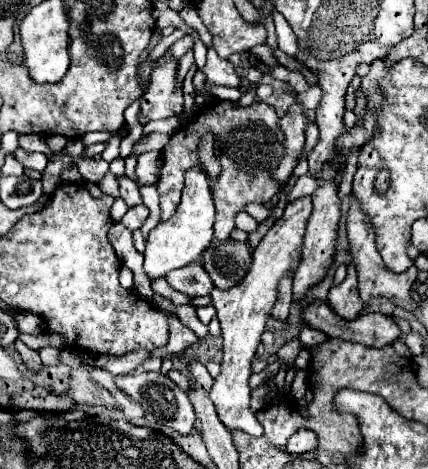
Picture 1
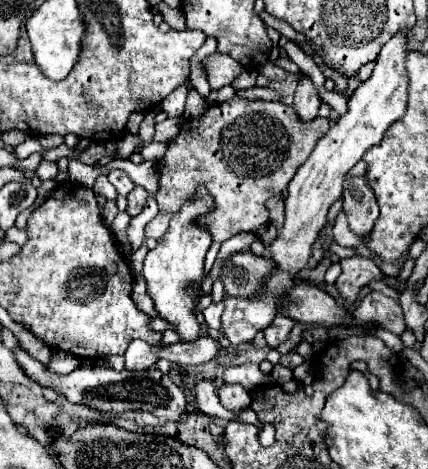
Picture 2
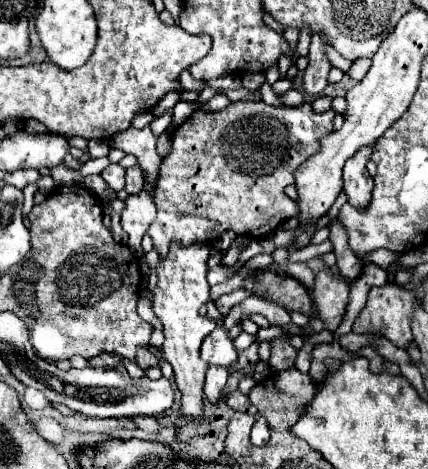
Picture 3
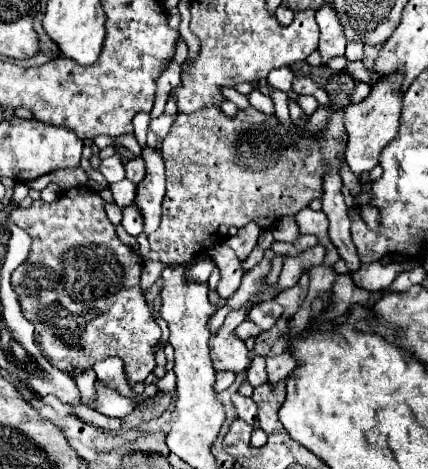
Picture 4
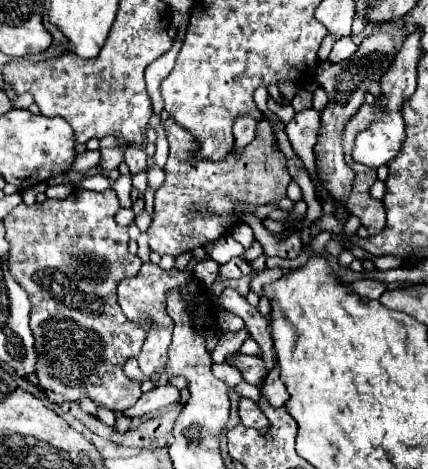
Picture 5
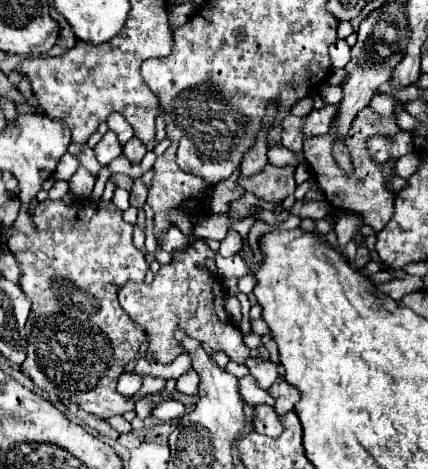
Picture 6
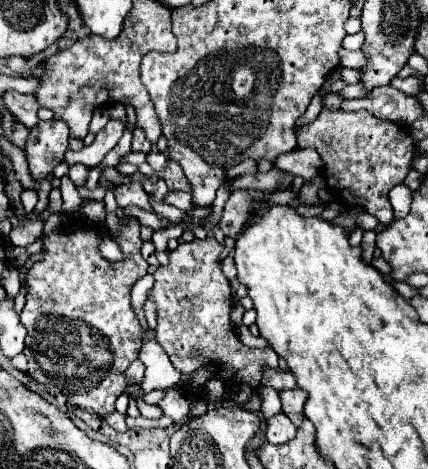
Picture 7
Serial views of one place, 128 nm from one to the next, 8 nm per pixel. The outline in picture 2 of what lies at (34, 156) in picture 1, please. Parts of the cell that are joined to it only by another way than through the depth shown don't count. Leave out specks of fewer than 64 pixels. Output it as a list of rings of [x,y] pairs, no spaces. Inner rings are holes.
[[[40,162],[36,174],[40,176],[40,180],[56,180],[56,176],[60,174],[60,166],[54,162]]]

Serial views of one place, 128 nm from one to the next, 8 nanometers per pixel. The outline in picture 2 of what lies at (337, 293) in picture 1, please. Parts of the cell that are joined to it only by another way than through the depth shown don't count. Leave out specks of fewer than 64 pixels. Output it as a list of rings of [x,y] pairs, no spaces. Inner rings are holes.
[[[354,256],[354,258],[344,258],[340,262],[342,274],[336,280],[338,292],[342,294],[344,300],[354,302],[358,298],[358,292],[362,286],[366,286],[370,280],[384,281],[386,276],[382,270],[368,258]]]

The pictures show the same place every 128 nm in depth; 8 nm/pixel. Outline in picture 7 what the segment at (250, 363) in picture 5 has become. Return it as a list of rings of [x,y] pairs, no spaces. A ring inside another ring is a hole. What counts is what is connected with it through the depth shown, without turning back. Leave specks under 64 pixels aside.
[[[264,368],[264,376],[262,376],[262,386],[270,386],[278,392],[284,392],[288,388],[296,388],[296,378],[292,376],[292,372],[288,370],[272,370],[272,368]]]

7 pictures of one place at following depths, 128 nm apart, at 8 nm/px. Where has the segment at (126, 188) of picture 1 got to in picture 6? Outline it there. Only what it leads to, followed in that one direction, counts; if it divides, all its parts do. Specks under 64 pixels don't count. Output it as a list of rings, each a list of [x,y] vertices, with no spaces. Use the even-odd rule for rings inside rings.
[[[108,130],[108,132],[102,136],[102,140],[94,146],[94,152],[96,152],[96,158],[98,158],[98,162],[100,162],[102,166],[108,164],[108,162],[112,162],[114,158],[118,158],[118,156],[122,154],[122,146],[120,146],[120,142],[118,142],[116,132]]]

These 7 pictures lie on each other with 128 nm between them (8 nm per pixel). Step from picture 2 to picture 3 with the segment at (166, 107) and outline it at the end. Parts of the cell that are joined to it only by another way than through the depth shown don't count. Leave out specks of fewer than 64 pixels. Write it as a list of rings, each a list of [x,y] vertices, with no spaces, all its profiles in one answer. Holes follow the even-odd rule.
[[[168,110],[164,116],[160,116],[160,118],[154,118],[152,122],[150,122],[150,128],[152,128],[152,132],[154,132],[154,136],[160,136],[168,126],[170,126],[170,118],[172,118],[172,112]]]

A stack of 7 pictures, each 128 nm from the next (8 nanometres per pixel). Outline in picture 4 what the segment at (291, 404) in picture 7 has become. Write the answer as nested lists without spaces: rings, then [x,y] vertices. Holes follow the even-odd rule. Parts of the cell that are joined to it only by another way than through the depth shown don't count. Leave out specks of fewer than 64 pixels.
[[[286,350],[284,354],[280,354],[280,356],[268,356],[268,358],[266,358],[268,384],[276,386],[278,382],[286,380],[288,374],[294,370],[294,366],[296,366],[296,362],[294,362],[294,358],[290,356],[288,350]]]

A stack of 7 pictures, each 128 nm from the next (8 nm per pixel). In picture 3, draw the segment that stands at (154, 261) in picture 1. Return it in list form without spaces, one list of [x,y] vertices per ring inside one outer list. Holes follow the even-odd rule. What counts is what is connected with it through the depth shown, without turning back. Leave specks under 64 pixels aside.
[[[172,244],[168,260],[160,260],[158,264],[158,286],[154,290],[154,314],[164,326],[166,342],[162,346],[164,358],[174,368],[174,380],[182,394],[180,416],[188,418],[182,426],[174,426],[176,440],[188,442],[192,438],[202,438],[210,432],[210,420],[204,414],[204,380],[208,372],[208,364],[200,358],[200,344],[202,340],[216,328],[216,320],[208,314],[202,314],[210,298],[210,286],[206,280],[206,260],[210,256],[210,248],[204,244],[192,244],[188,248]]]

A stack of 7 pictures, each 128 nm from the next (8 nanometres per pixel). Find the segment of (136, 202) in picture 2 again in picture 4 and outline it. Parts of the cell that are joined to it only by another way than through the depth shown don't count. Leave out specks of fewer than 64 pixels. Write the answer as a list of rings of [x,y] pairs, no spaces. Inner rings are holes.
[[[138,156],[138,158],[130,158],[128,162],[126,162],[126,178],[128,180],[132,180],[134,184],[138,184],[142,178],[144,178],[144,160],[142,160],[142,156]]]

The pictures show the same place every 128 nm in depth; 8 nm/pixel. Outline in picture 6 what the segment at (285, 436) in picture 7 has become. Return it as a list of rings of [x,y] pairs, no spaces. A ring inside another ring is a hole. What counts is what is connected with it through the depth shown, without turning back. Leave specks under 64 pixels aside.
[[[256,406],[256,418],[254,418],[254,428],[258,434],[276,438],[280,432],[284,432],[284,426],[280,424],[280,416],[272,406]]]

